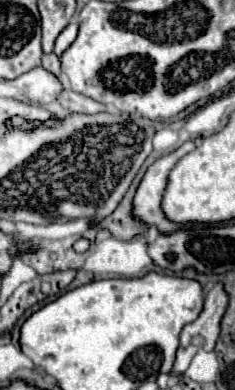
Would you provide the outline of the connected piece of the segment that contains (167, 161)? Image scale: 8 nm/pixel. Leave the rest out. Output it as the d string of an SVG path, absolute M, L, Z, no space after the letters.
M190 140L190 142L184 142L180 148L176 148L174 152L160 156L146 170L146 174L144 174L144 178L136 190L136 196L132 202L132 216L136 220L144 222L146 226L156 226L160 234L172 234L178 229L192 229L194 227L194 223L191 222L188 224L170 224L162 216L162 210L160 210L160 200L162 200L170 170L184 154L188 154L194 148L196 148L196 144Z

